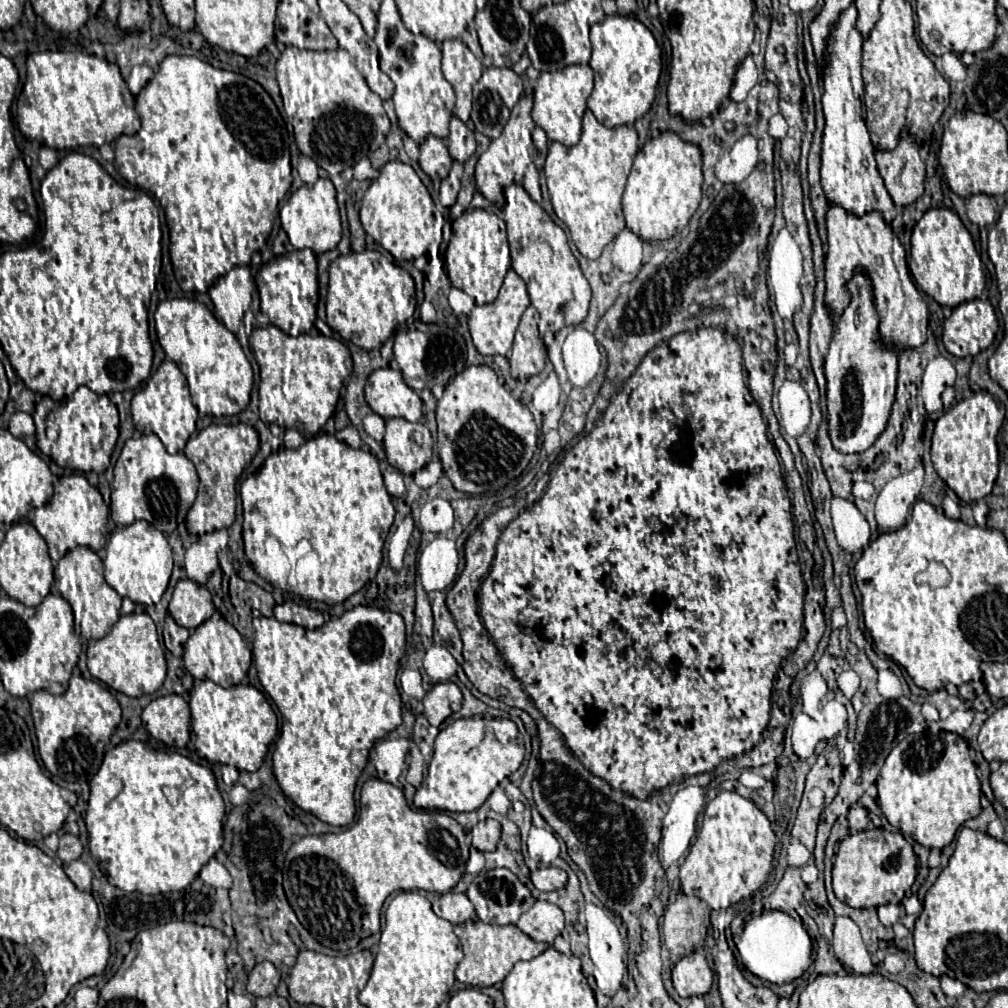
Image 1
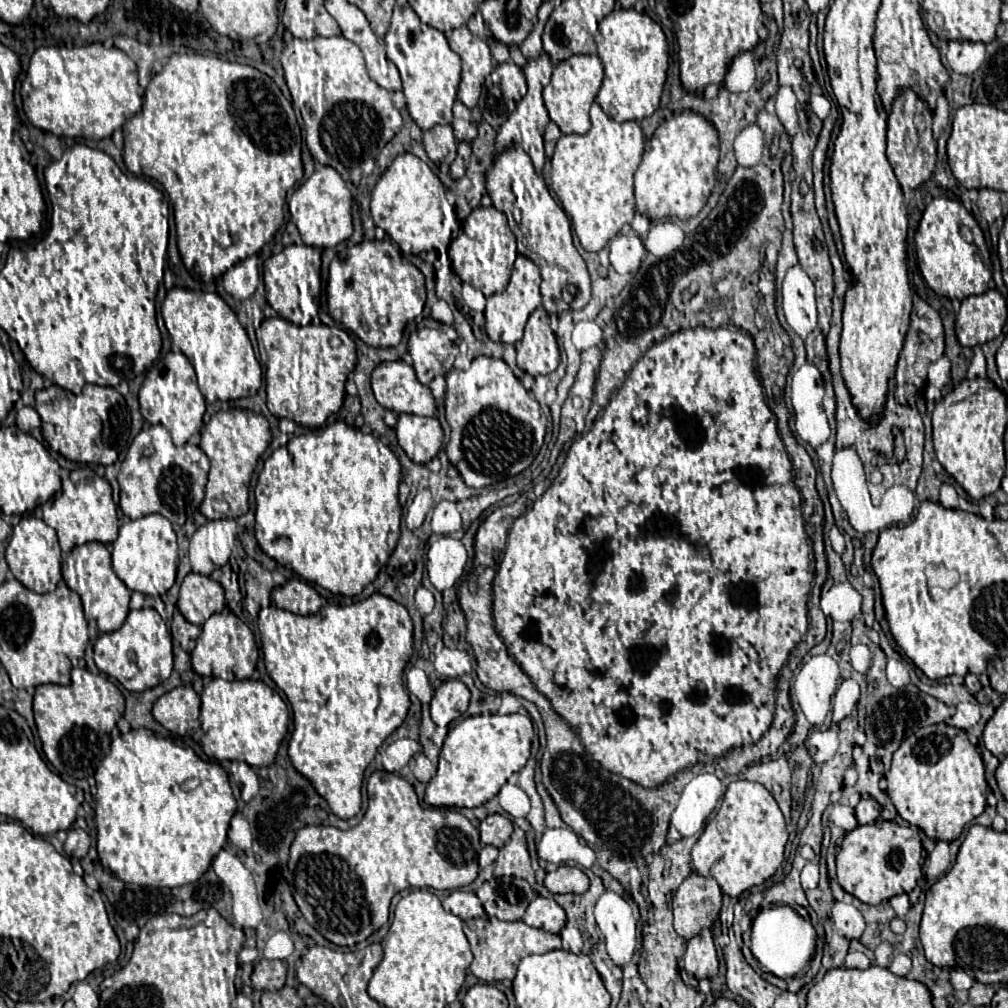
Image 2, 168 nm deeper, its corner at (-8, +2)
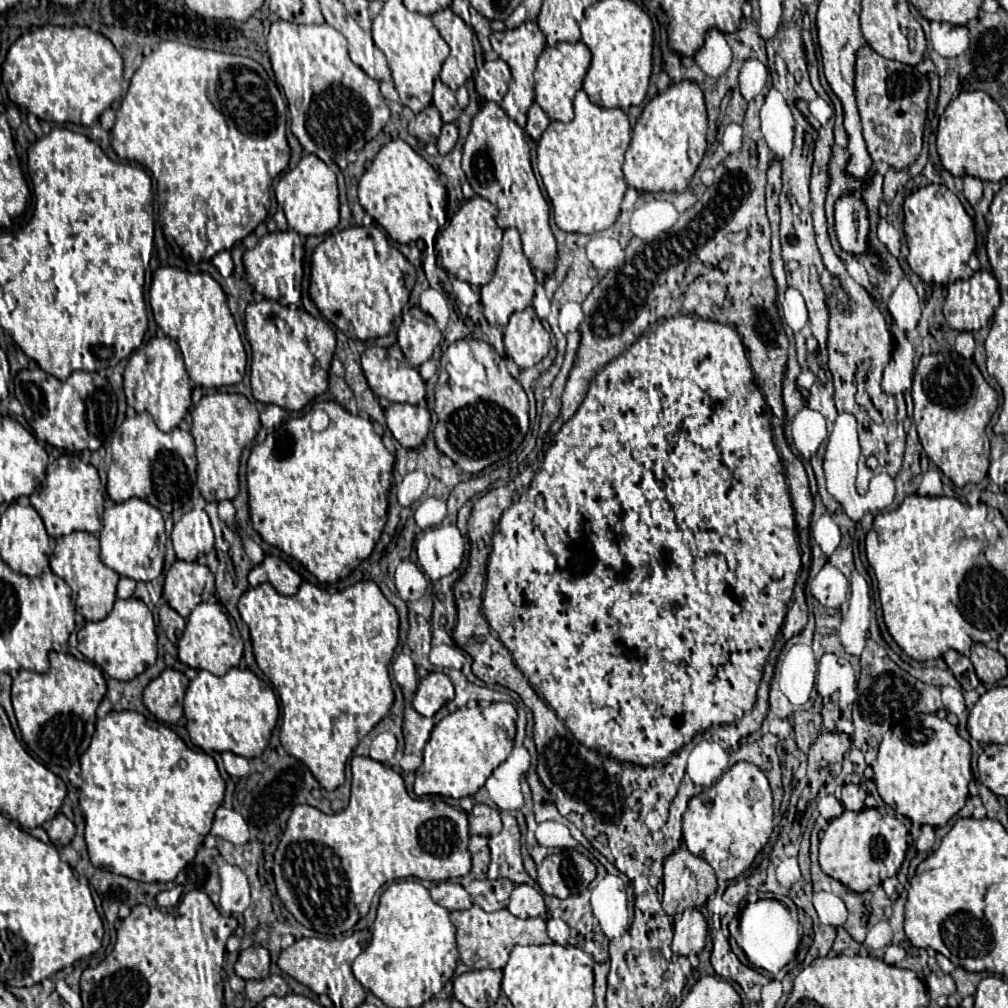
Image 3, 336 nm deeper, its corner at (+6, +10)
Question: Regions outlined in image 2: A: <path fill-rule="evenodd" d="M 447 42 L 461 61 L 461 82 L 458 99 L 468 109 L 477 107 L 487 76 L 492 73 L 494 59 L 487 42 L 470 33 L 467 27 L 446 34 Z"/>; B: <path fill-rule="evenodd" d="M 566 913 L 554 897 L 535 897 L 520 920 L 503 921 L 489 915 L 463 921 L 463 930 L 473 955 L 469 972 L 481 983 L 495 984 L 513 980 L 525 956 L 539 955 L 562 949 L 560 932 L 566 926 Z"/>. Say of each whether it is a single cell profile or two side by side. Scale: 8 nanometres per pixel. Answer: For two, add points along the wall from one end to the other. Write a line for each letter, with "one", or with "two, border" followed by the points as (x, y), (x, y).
A: one
B: two, border (520, 919), (533, 927), (539, 927), (551, 933), (559, 934)

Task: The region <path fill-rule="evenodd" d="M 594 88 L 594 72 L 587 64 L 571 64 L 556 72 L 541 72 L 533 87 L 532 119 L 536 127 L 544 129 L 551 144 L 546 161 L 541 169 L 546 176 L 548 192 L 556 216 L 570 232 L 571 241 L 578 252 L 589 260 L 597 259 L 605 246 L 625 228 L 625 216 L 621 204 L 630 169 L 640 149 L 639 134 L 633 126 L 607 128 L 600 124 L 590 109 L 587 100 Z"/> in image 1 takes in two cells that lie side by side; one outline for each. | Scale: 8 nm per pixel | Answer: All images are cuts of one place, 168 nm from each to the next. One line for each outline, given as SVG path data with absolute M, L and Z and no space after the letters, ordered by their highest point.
M571 64L556 72L541 72L533 87L532 119L544 129L549 141L573 146L580 140L587 100L594 88L594 72L587 64Z
M590 109L584 112L577 144L564 146L554 141L549 145L541 170L546 176L551 204L584 258L599 258L605 246L625 228L621 201L639 149L639 134L633 126L607 128L596 120Z

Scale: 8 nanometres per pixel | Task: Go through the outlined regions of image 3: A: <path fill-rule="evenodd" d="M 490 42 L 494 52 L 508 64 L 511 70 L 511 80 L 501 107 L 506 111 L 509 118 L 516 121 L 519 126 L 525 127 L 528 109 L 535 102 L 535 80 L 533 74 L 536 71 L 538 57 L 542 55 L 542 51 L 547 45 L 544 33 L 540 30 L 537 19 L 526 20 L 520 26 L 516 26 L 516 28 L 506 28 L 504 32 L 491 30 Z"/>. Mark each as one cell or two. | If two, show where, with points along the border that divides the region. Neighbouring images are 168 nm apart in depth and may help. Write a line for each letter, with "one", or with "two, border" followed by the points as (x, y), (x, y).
A: one

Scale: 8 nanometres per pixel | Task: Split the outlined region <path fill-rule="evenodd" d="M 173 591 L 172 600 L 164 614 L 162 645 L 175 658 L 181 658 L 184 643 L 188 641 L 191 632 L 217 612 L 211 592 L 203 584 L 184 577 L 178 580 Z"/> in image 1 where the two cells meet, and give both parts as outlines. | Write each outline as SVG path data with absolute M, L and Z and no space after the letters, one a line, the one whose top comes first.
M184 577L178 580L173 591L165 612L189 632L194 632L205 620L217 614L211 592L205 585Z
M164 614L164 626L163 626L163 646L165 649L172 653L175 658L181 658L183 655L184 643L188 641L191 635L186 628L176 624L172 616Z

